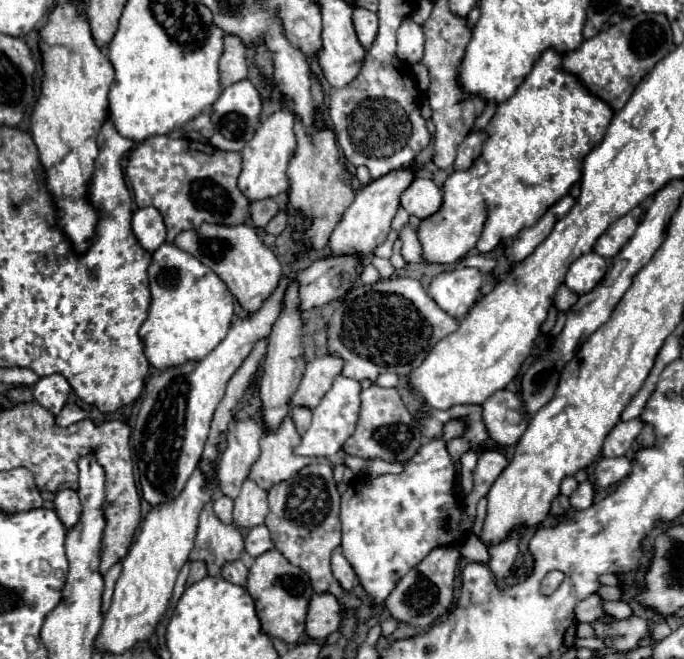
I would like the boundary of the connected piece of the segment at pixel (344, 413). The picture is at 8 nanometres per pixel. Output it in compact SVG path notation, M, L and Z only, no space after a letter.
M339 374L331 386L331 390L323 396L323 400L319 402L317 408L313 408L313 422L309 426L309 430L303 434L301 444L293 450L295 454L301 456L311 456L311 458L327 458L333 456L335 452L339 452L345 444L345 440L353 434L357 420L359 420L359 392L361 386L357 380L353 378L345 378L343 374Z

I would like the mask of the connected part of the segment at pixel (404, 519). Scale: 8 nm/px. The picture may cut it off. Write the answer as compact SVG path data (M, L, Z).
M449 420L443 426L441 438L433 438L423 444L421 450L405 464L401 474L357 478L341 496L341 550L359 576L363 590L377 606L381 606L391 594L401 576L417 566L433 548L463 540L459 528L463 510L461 502L453 494L455 466L447 452L447 442L459 438L463 432L465 422Z

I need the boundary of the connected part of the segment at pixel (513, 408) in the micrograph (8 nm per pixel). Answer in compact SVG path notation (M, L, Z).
M499 390L483 402L483 420L489 436L501 444L517 444L529 426L529 414L521 406L521 398L511 390Z

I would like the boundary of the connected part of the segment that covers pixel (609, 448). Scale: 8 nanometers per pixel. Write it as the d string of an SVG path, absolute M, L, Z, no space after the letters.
M637 418L637 420L629 420L629 422L619 422L611 432L609 436L605 438L605 444L603 444L603 456L607 458L619 458L619 456L625 456L627 450L631 448L633 440L637 438L637 434L641 432L643 428L643 422Z

